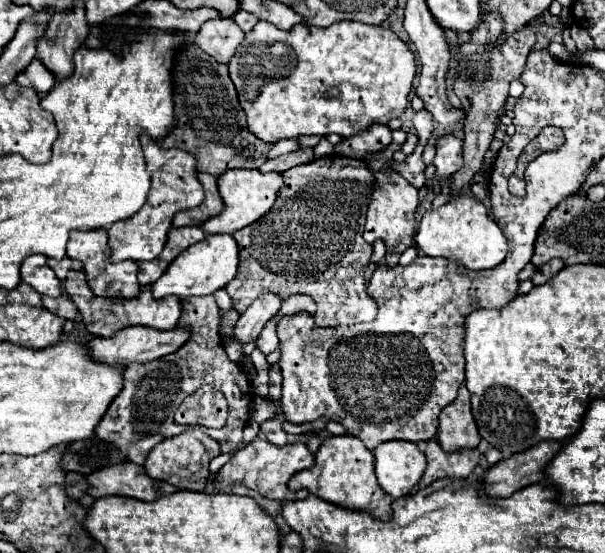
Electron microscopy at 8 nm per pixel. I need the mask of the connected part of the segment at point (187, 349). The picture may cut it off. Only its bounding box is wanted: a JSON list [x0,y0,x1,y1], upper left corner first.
[95,296,255,464]

